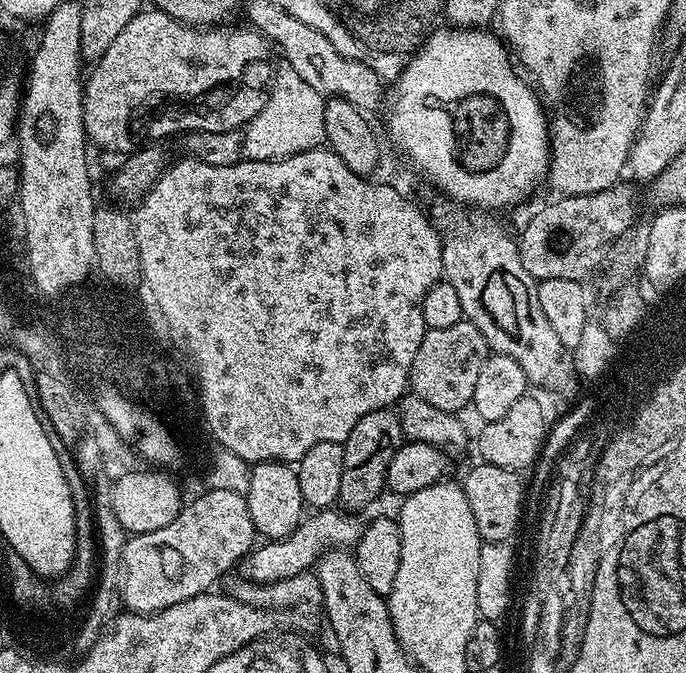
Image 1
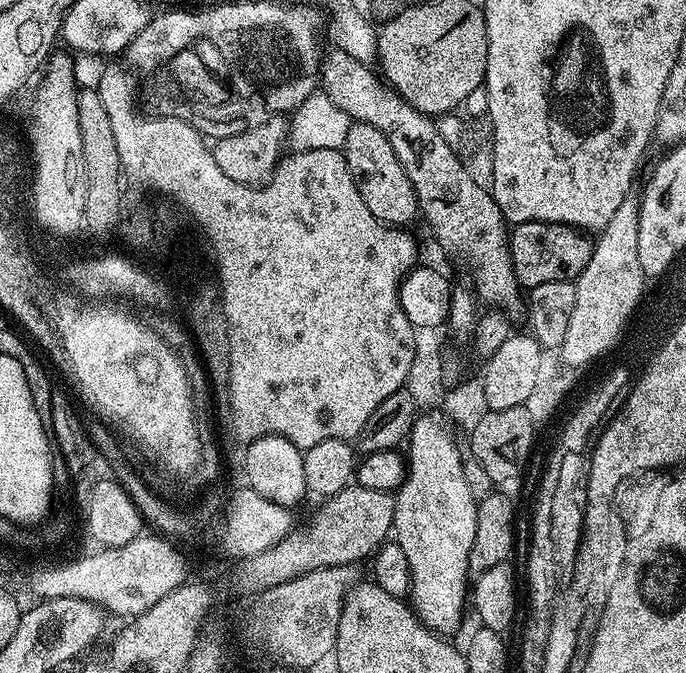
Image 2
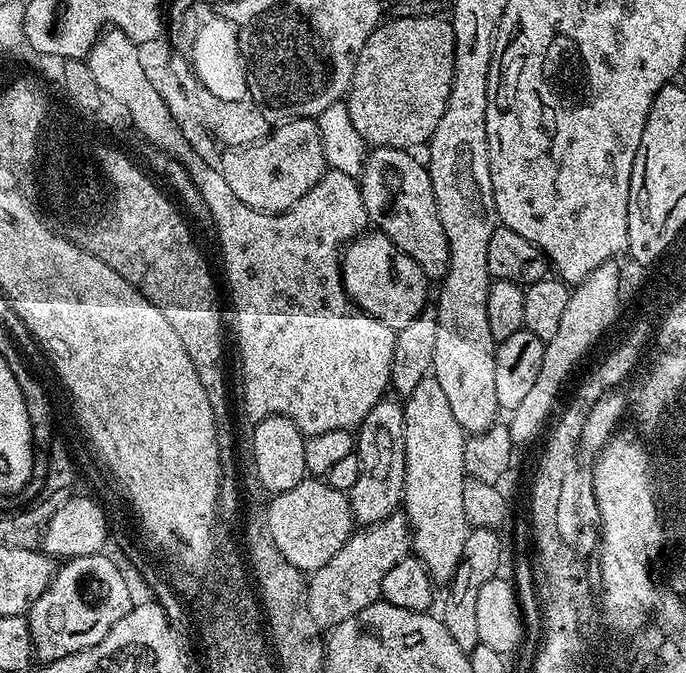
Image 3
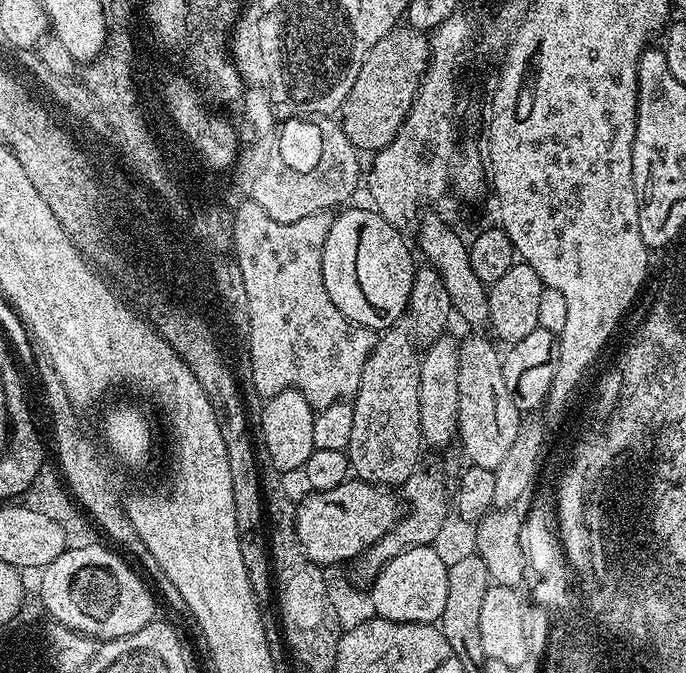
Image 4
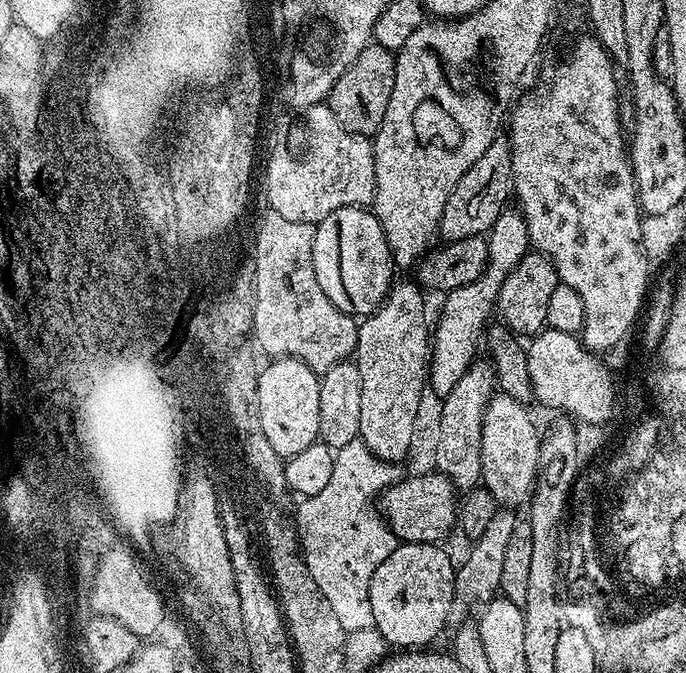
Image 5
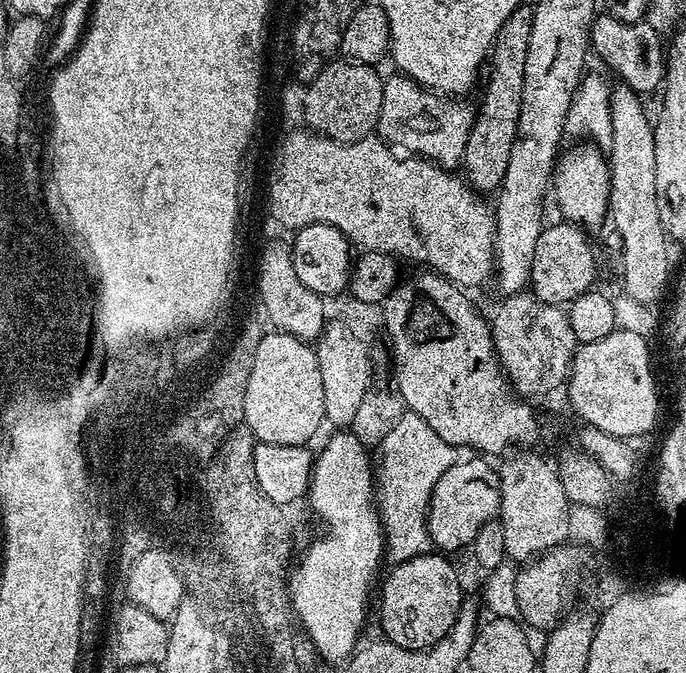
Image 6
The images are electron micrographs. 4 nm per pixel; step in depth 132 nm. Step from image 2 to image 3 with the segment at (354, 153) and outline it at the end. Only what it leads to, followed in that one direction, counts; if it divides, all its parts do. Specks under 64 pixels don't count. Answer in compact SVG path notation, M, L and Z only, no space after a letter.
M373 147L365 155L364 168L358 177L360 193L369 221L388 236L398 250L414 258L429 281L440 282L448 272L446 230L442 230L442 222L438 219L428 169L412 156L415 155L403 148Z

